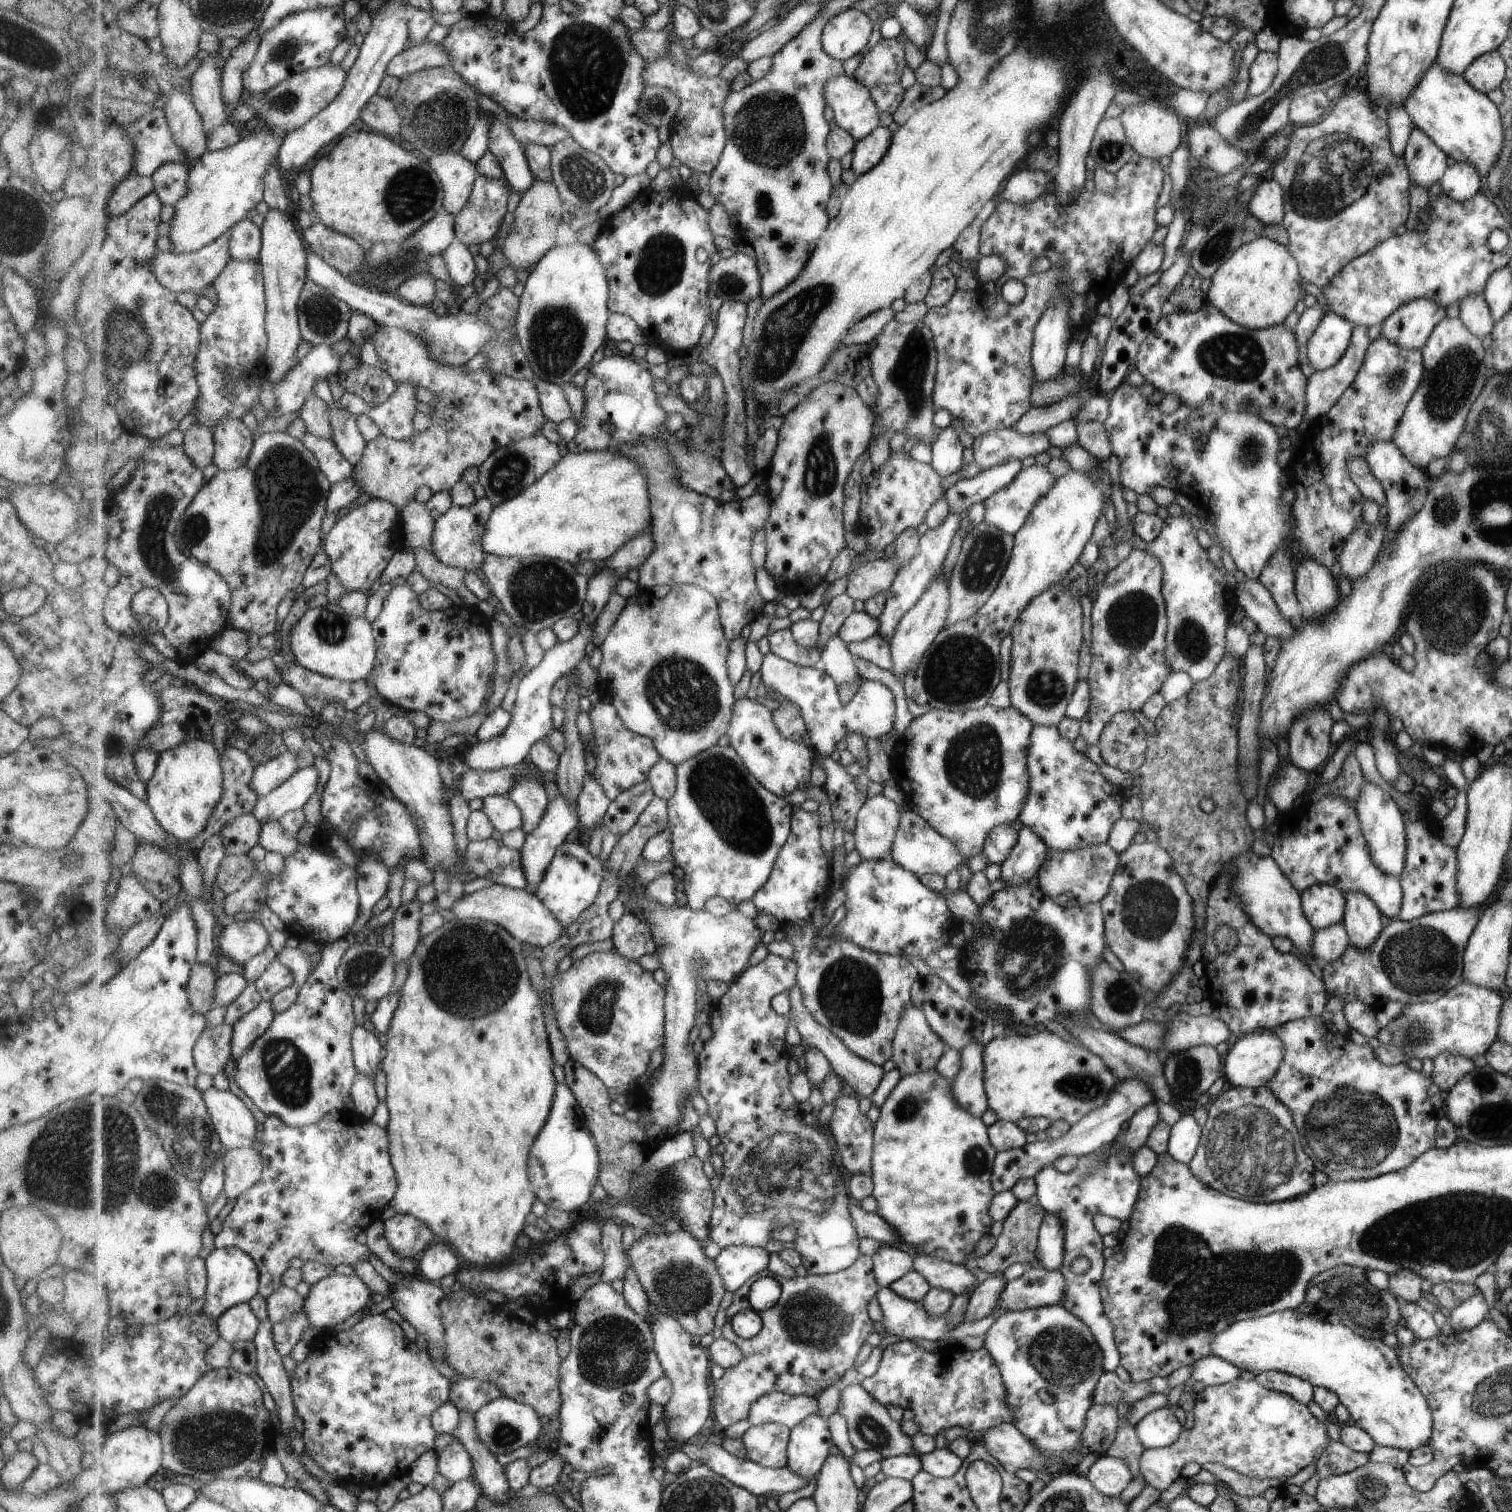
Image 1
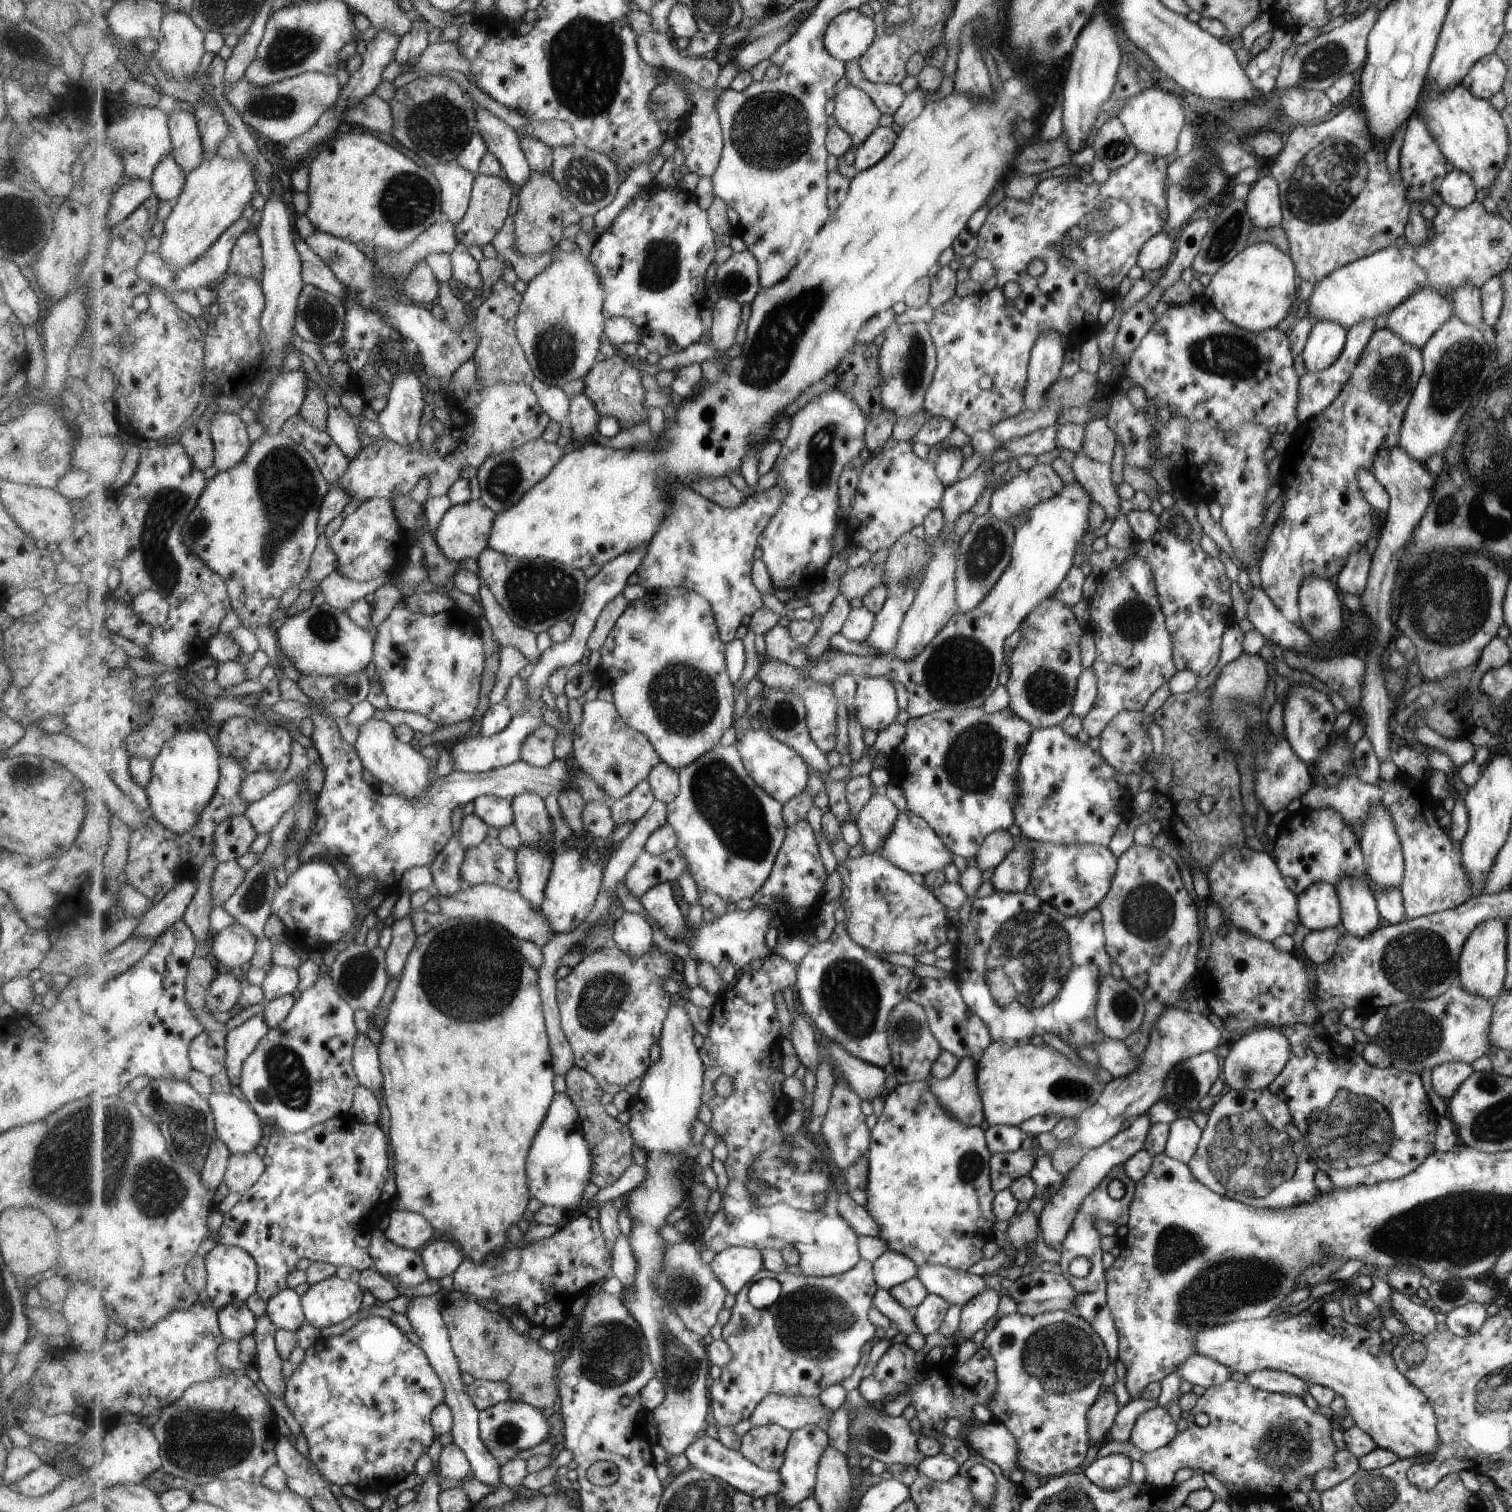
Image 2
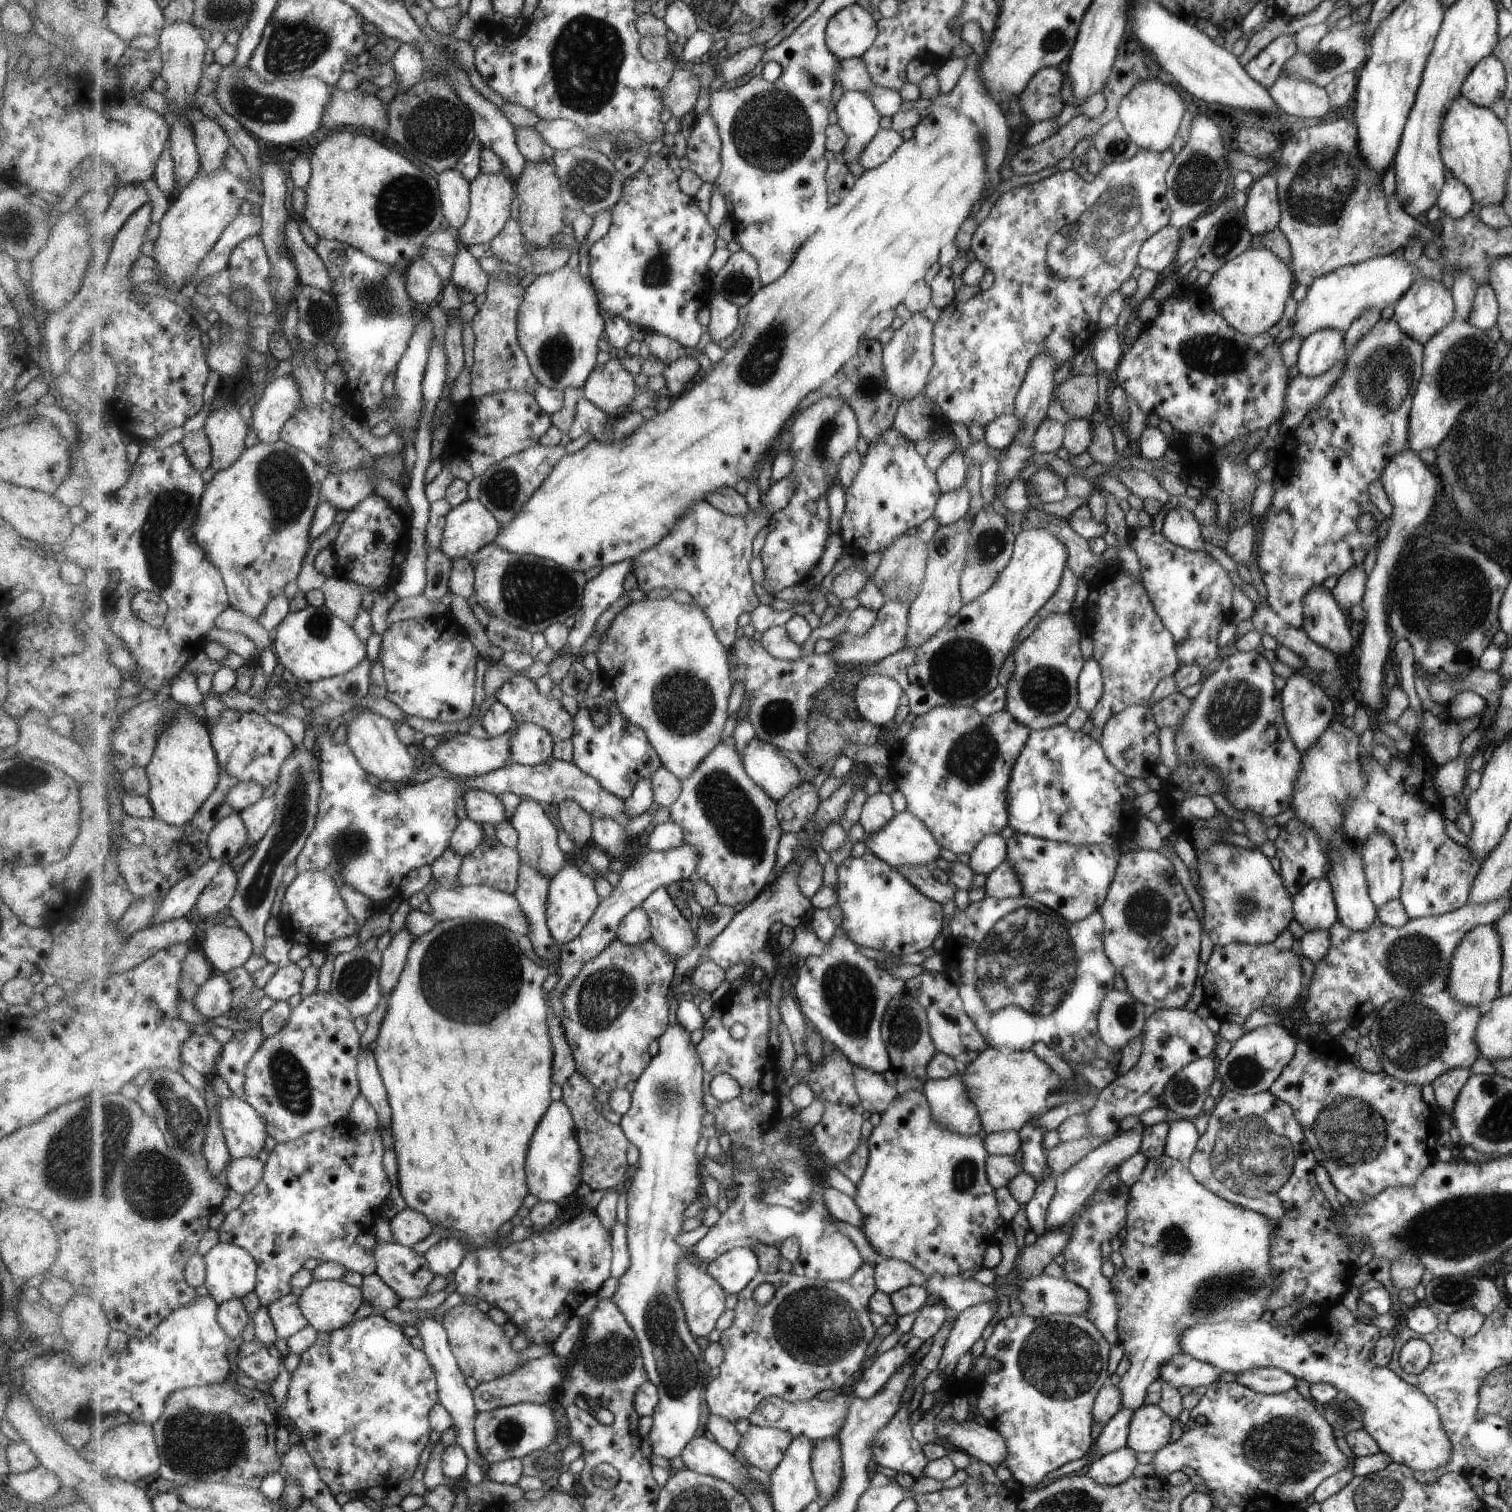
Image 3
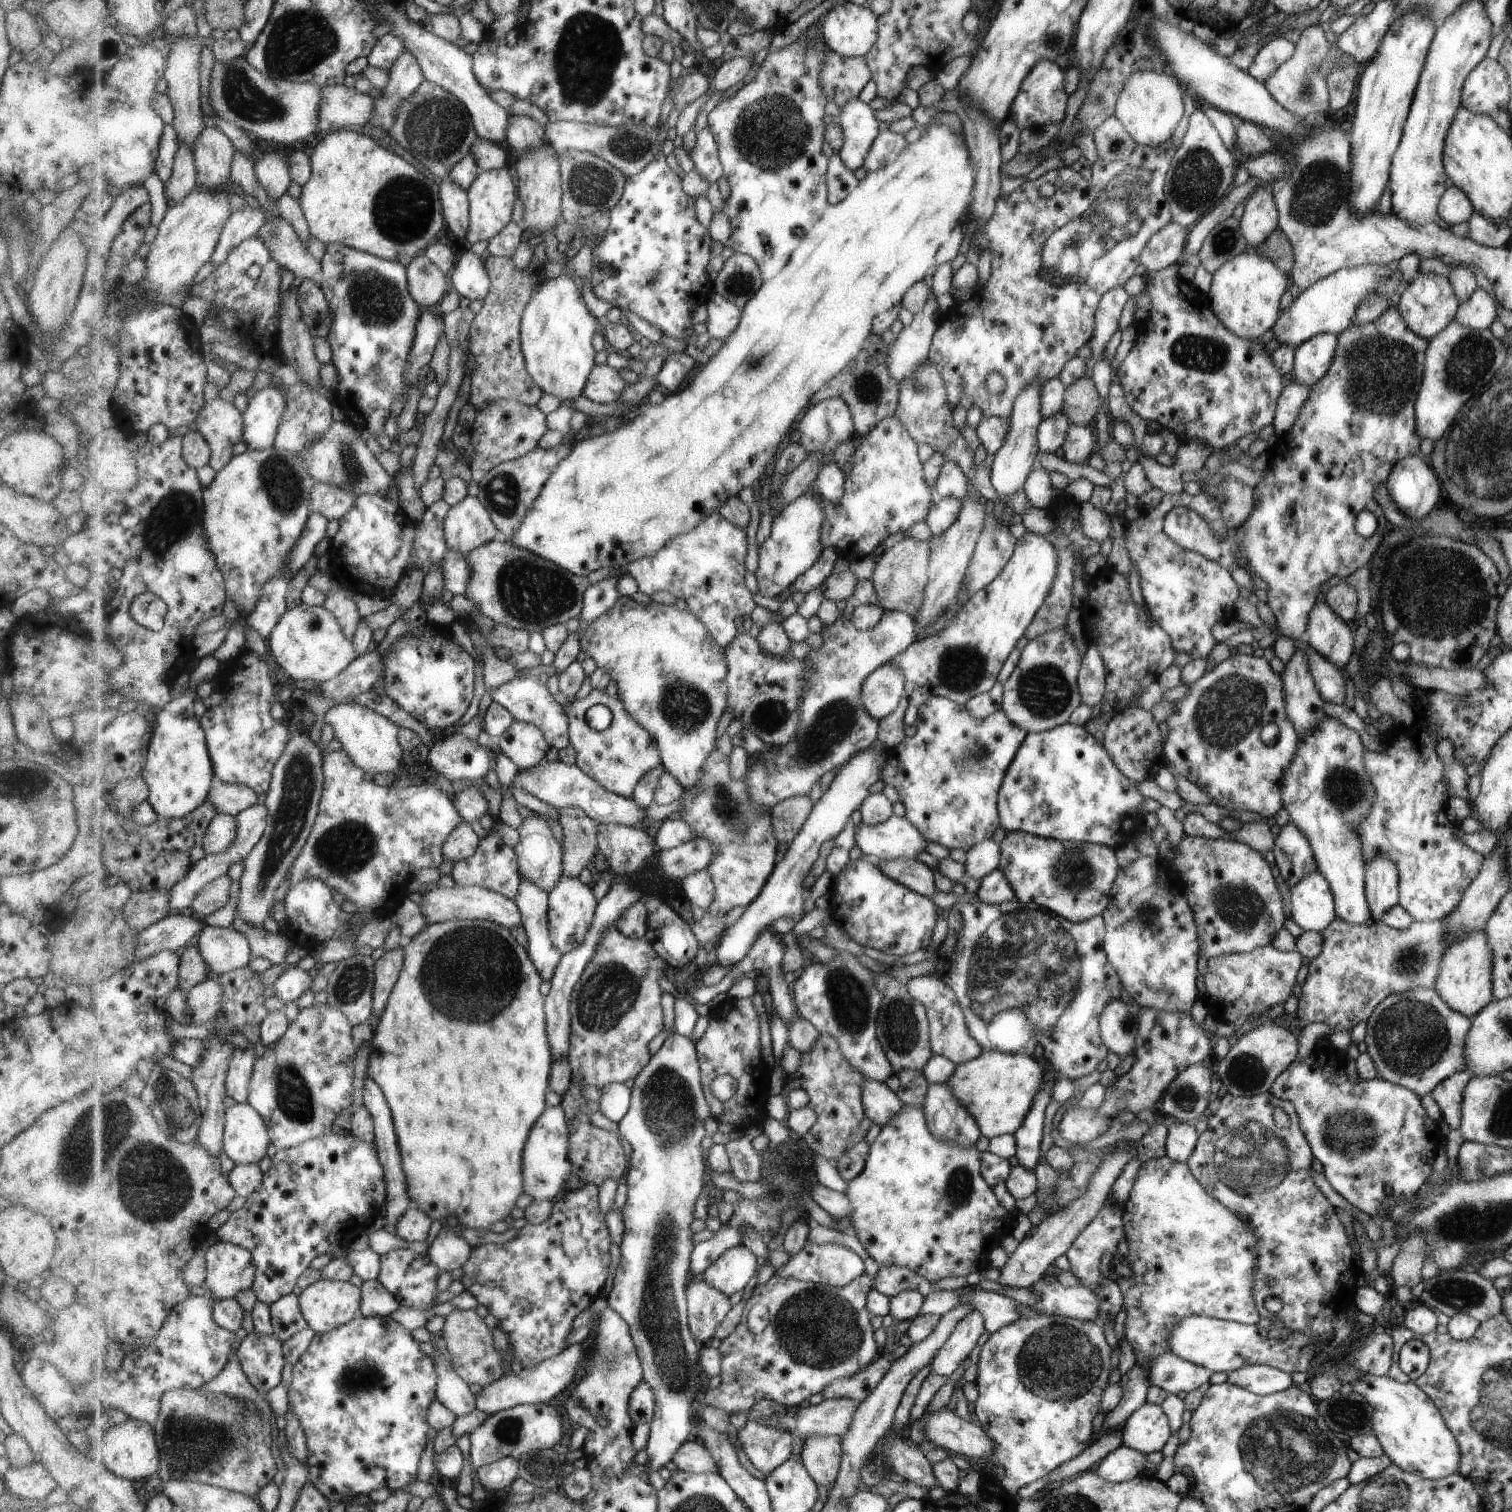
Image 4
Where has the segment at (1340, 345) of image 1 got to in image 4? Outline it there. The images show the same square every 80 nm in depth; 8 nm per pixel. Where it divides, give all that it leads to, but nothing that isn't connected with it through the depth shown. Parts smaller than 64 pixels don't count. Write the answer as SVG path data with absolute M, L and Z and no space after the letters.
M1318 333L1294 349L1291 374L1294 382L1311 387L1320 381L1332 365L1336 351L1336 336Z

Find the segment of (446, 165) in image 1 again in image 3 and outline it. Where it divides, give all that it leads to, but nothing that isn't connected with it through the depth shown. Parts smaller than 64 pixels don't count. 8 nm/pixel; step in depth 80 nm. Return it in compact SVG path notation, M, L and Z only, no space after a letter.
M457 169L437 174L446 225L459 230L470 213L471 183Z

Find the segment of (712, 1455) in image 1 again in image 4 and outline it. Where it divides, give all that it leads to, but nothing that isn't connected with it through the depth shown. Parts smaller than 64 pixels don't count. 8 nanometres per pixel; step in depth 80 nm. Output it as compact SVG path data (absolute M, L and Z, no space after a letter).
M697 1438L677 1450L672 1467L689 1473L719 1473L713 1456Z

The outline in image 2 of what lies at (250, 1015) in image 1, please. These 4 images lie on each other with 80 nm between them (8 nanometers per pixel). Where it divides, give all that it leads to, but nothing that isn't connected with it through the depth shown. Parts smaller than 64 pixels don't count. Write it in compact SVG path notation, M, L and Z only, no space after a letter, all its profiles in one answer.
M263 1010L228 1032L225 1070L231 1084L239 1088L243 1063L251 1056L269 1029Z

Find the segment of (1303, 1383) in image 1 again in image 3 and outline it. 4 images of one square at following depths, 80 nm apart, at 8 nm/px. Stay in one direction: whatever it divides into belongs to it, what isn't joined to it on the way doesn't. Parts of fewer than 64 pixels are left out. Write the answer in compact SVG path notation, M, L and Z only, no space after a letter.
M1255 1367L1235 1376L1235 1383L1266 1395L1285 1392L1296 1383L1296 1378L1292 1374L1275 1367Z

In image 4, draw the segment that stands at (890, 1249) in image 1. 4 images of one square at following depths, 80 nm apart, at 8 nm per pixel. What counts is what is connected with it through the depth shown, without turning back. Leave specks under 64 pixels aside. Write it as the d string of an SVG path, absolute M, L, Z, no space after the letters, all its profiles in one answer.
M895 1265L880 1268L874 1282L877 1290L891 1298L903 1291L917 1291L925 1298L935 1290L934 1284L922 1276L912 1273L907 1267Z

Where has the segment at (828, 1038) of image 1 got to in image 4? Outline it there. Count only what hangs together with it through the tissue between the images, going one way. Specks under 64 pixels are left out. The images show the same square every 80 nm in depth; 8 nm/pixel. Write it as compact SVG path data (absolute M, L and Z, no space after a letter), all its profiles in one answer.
M865 1077L864 1107L866 1116L880 1128L887 1126L900 1111L901 1102L887 1084Z

